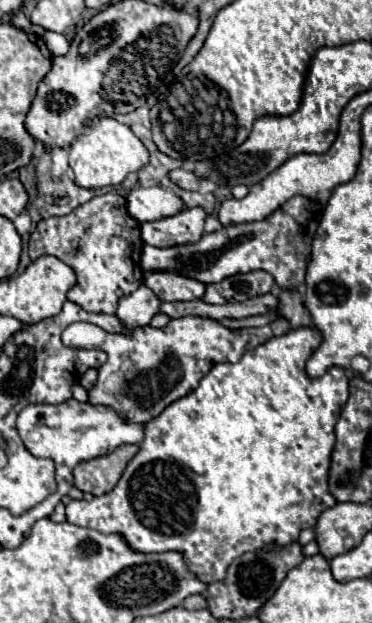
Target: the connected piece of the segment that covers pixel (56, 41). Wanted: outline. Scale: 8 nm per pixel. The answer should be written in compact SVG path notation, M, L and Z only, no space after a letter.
M54 31L44 33L44 43L52 55L66 55L66 51L70 47L68 39L62 33L54 33Z

